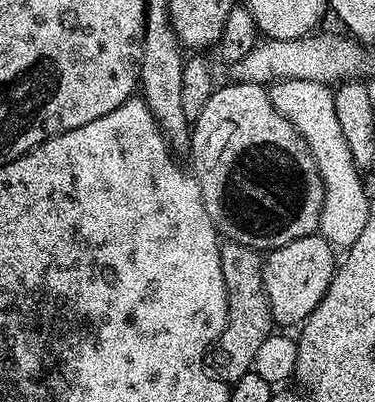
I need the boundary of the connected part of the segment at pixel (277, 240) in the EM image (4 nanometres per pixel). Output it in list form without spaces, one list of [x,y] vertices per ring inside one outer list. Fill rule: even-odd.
[[[230,81],[230,86],[218,85],[214,89],[207,104],[204,105],[203,114],[191,126],[191,151],[193,150],[193,166],[191,173],[196,178],[201,189],[201,199],[207,208],[207,216],[211,216],[213,227],[217,230],[222,239],[239,244],[247,244],[250,248],[258,252],[268,252],[291,244],[291,240],[299,240],[308,234],[318,233],[321,225],[321,209],[323,208],[323,196],[325,195],[325,185],[321,179],[319,168],[303,140],[303,136],[289,121],[281,115],[271,104],[269,91],[260,82],[238,82]]]

